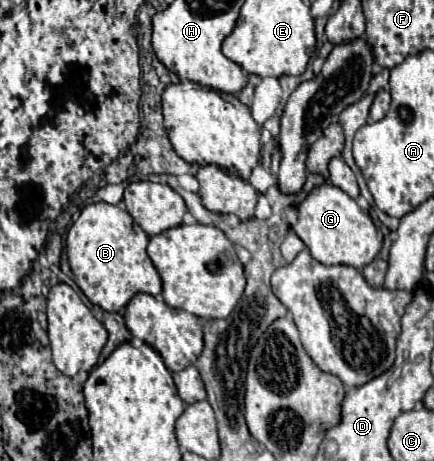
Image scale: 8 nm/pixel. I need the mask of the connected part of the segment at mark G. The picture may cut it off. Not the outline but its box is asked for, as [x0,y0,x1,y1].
[292,183,382,269]

